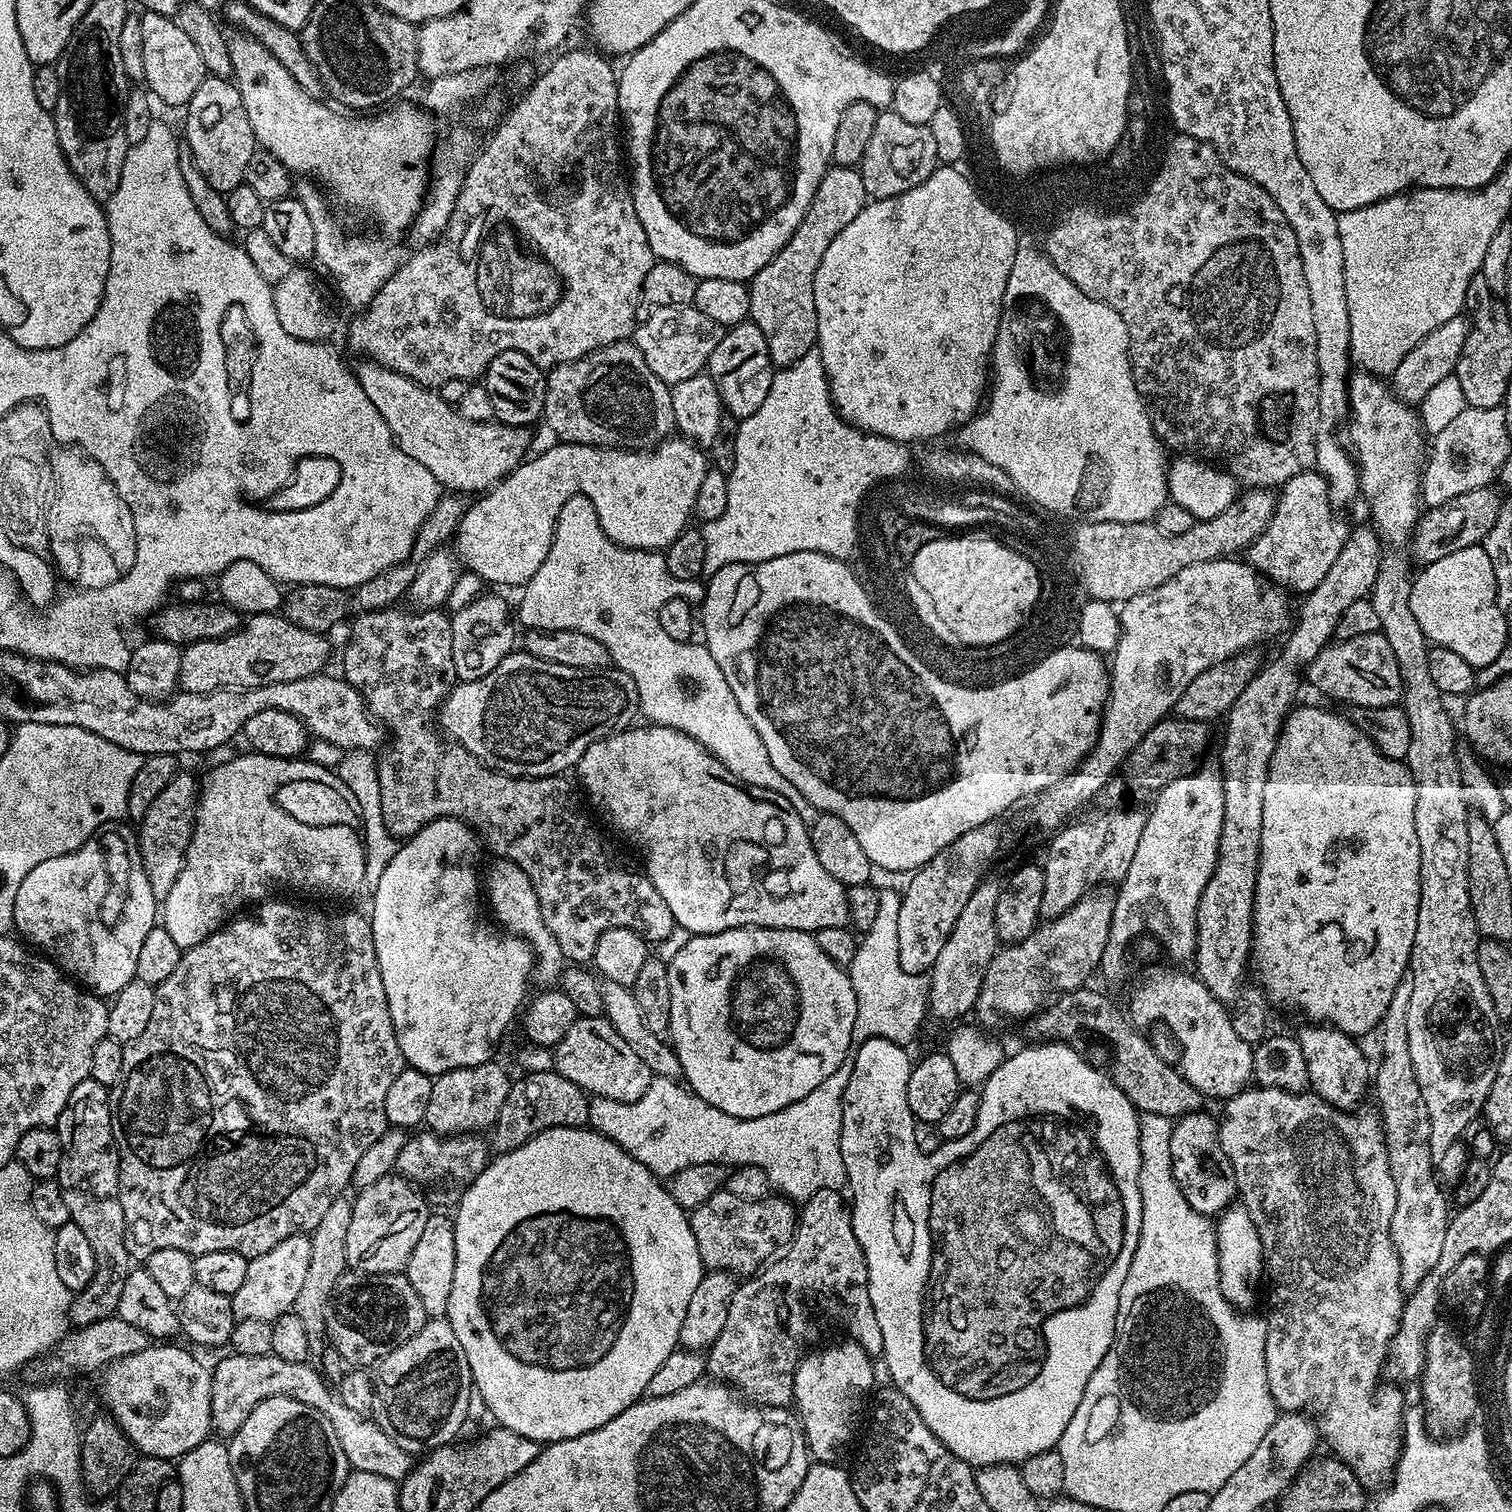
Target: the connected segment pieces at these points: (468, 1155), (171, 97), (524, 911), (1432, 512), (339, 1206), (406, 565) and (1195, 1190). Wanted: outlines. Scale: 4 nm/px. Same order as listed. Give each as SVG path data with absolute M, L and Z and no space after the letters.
M431 1130L420 1131L409 1135L406 1146L402 1146L402 1154L398 1154L395 1171L412 1181L423 1192L429 1205L455 1206L460 1203L468 1187L478 1178L478 1174L482 1174L482 1170L488 1165L489 1141L480 1134L442 1136Z
M145 11L140 16L140 25L142 26L142 58L146 61L143 83L147 91L157 101L160 99L162 103L169 104L172 108L178 107L179 104L180 107L187 106L190 98L194 98L194 90L202 86L206 75L204 63L198 55L194 42L190 42L186 30L182 30L182 26L170 16Z
M499 858L491 861L488 873L482 876L482 892L486 897L486 904L492 907L495 923L503 931L513 932L516 936L523 936L534 953L534 972L537 977L554 981L566 967L562 954L562 946L558 946L558 938L550 934L546 922L542 922L542 906L538 906L538 894L534 894L534 886L530 886L530 878L526 878L526 870L509 860Z
M1489 486L1458 494L1458 498L1442 502L1442 506L1428 508L1417 520L1416 529L1412 532L1411 559L1415 563L1417 560L1417 565L1423 566L1438 562L1438 558L1446 558L1446 554L1454 554L1454 550L1466 550L1475 544L1483 545L1490 530L1494 530L1494 522L1498 522L1501 503L1501 493L1495 487Z
M341 1194L330 1202L326 1214L322 1214L322 1222L310 1233L310 1266L306 1269L306 1279L298 1290L298 1298L292 1303L292 1311L298 1314L306 1334L310 1334L310 1357L319 1358L326 1347L326 1314L332 1303L332 1293L344 1273L349 1271L346 1258L346 1233L350 1231L353 1197Z
M444 494L434 506L434 510L426 518L426 522L422 524L416 541L412 547L412 555L404 563L396 565L395 568L388 572L378 574L378 578L370 578L370 582L362 582L362 586L351 589L350 592L350 608L353 613L363 614L365 612L380 612L384 608L390 608L399 605L405 597L407 597L410 586L416 577L416 569L423 564L426 558L430 558L432 552L441 551L445 547L444 544L453 539L454 529L460 522L460 517L464 515L466 500L460 494Z
M1204 1110L1179 1117L1173 1123L1170 1134L1170 1158L1172 1177L1178 1182L1188 1205L1205 1218L1219 1217L1233 1201L1237 1190L1232 1167L1220 1145L1217 1117L1207 1116Z

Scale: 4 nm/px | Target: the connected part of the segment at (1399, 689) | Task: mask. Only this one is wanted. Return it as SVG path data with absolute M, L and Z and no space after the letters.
M1383 631L1329 643L1307 664L1306 680L1322 695L1341 700L1344 704L1353 704L1357 710L1399 705L1404 695L1398 658L1394 658L1394 650L1390 650L1390 642L1386 642Z

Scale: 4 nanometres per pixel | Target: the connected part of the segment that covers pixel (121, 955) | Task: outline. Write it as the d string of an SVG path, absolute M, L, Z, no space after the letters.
M108 826L91 836L81 848L70 854L62 854L58 858L46 858L46 862L38 862L26 878L22 878L22 886L18 886L18 898L14 898L14 928L21 937L28 936L27 943L33 949L39 950L47 959L51 960L61 972L67 974L75 983L83 986L87 991L101 997L111 998L117 996L131 980L136 979L138 970L138 953L146 934L150 934L152 928L158 924L158 901L154 898L154 890L150 890L150 882L146 878L146 870L142 866L142 854L140 842L135 831L124 826Z

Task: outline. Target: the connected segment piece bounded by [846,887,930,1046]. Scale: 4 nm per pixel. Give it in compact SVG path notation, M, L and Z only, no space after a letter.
M884 888L878 898L878 914L870 930L859 937L854 962L846 971L854 986L858 1002L858 1014L854 1022L854 1037L857 1041L889 1040L901 1046L908 1043L920 1032L924 1015L929 1015L927 975L906 974L898 962L898 906L901 893Z

